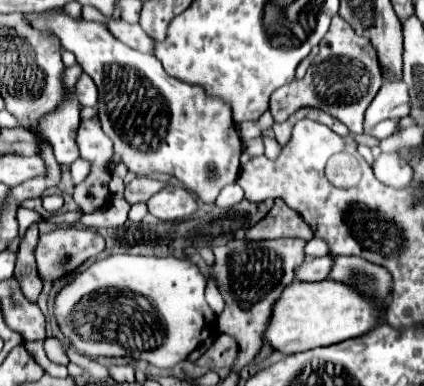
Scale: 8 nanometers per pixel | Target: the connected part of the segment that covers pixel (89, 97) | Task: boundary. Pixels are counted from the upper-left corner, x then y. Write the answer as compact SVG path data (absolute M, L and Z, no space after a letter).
M81 75L81 81L77 81L77 99L83 107L95 107L97 105L97 87L89 75Z

